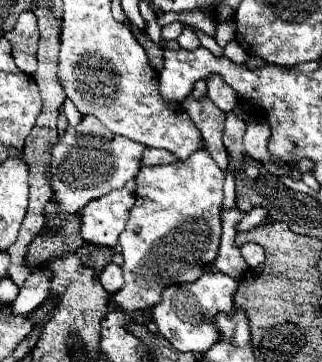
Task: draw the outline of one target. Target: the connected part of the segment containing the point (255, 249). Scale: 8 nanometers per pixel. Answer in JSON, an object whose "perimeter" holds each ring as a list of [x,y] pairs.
{"perimeter":[[[246,243],[240,247],[240,251],[248,267],[258,267],[264,261],[264,249],[258,243]]]}

